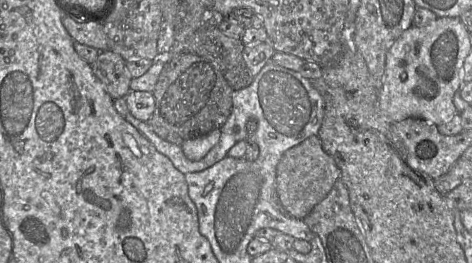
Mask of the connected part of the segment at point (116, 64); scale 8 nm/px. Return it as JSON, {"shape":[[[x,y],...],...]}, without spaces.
{"shape":[[[112,50],[99,51],[97,59],[90,65],[113,100],[124,97],[131,91],[132,76],[126,61],[118,53]]]}

